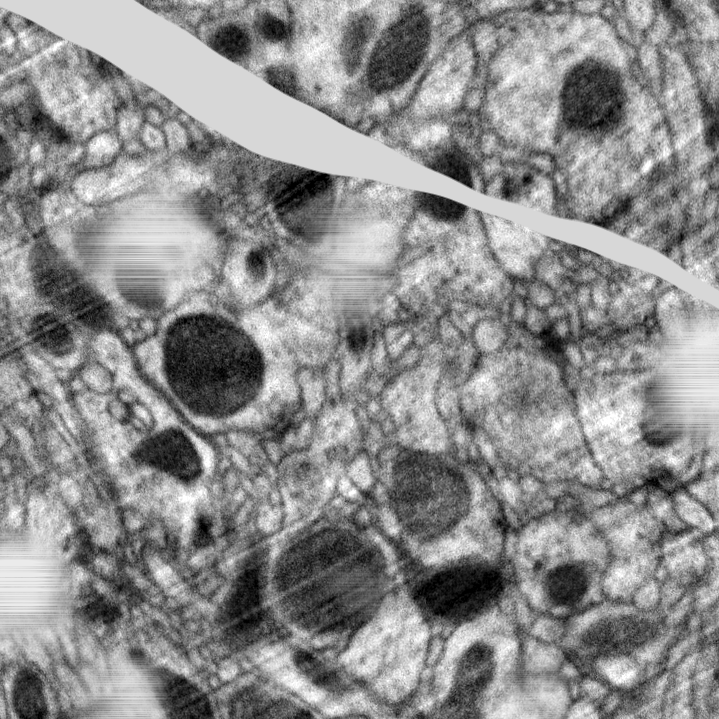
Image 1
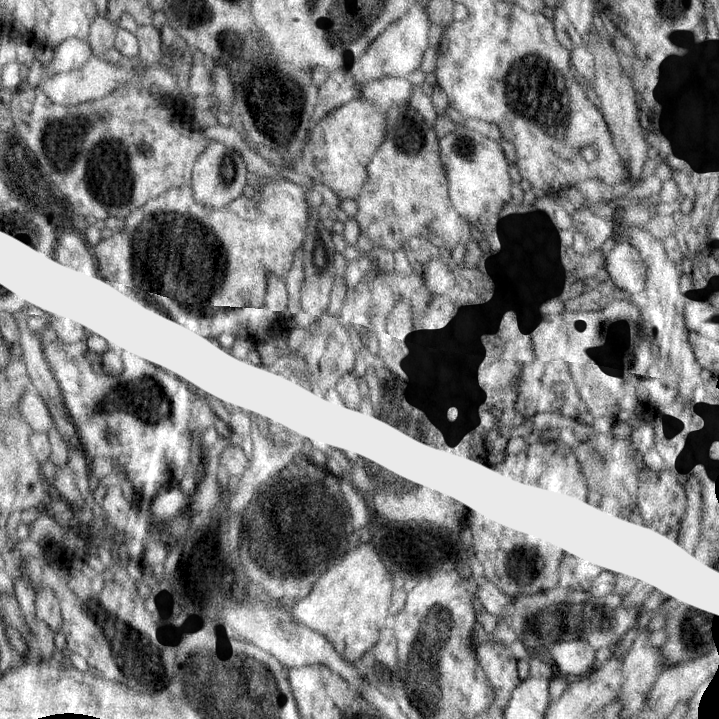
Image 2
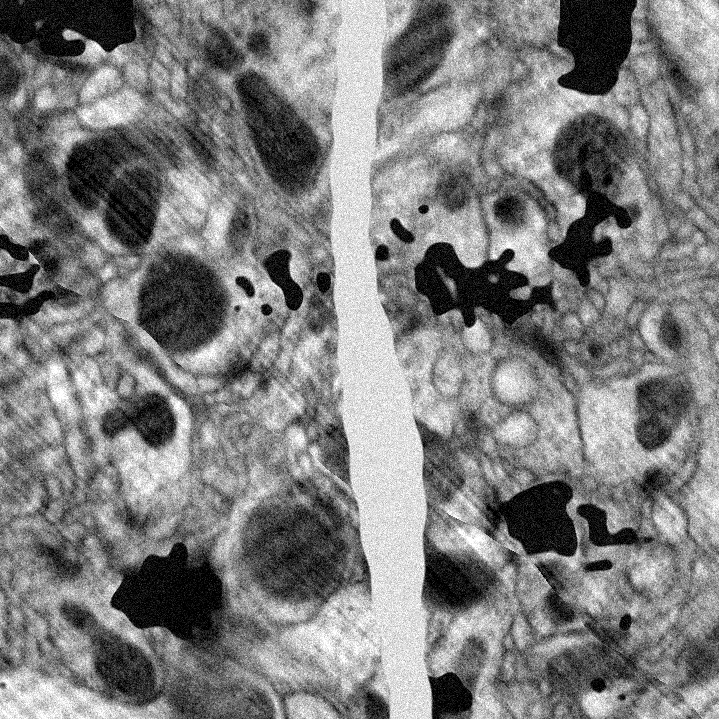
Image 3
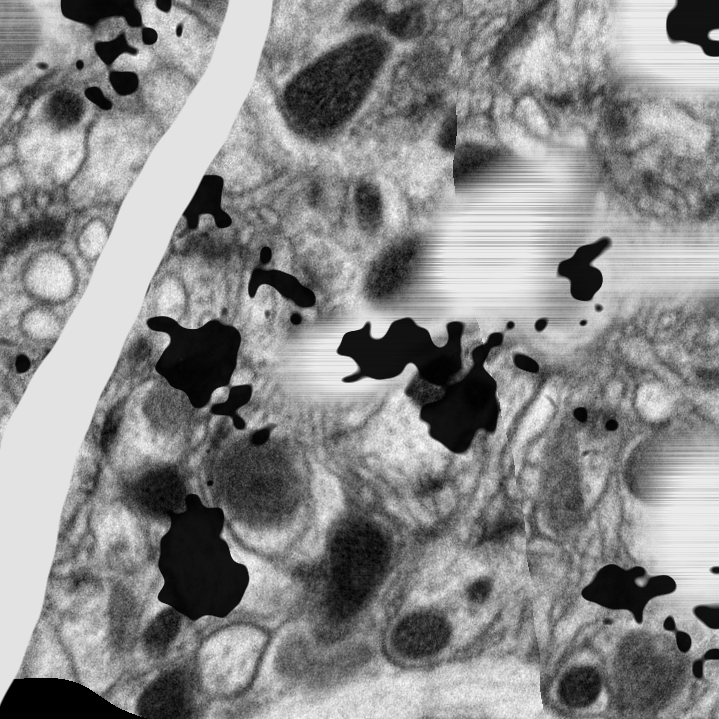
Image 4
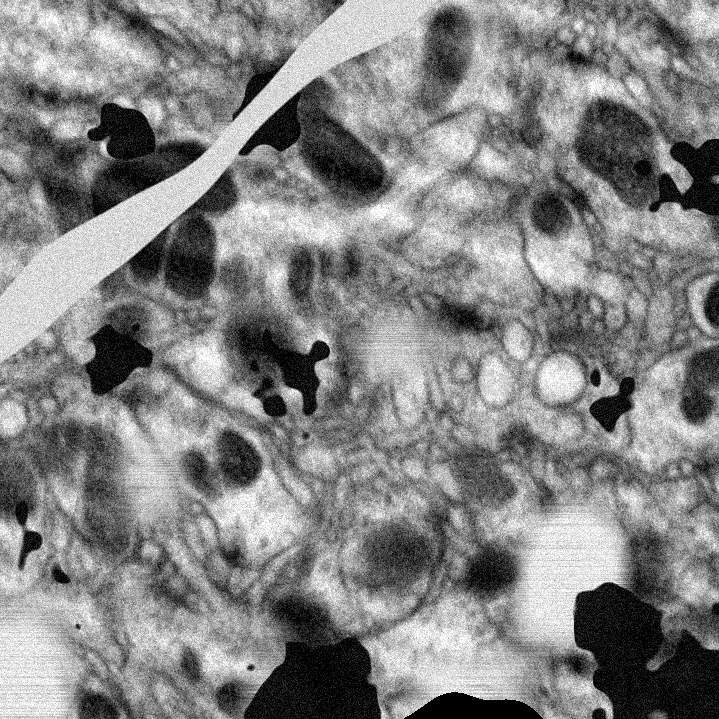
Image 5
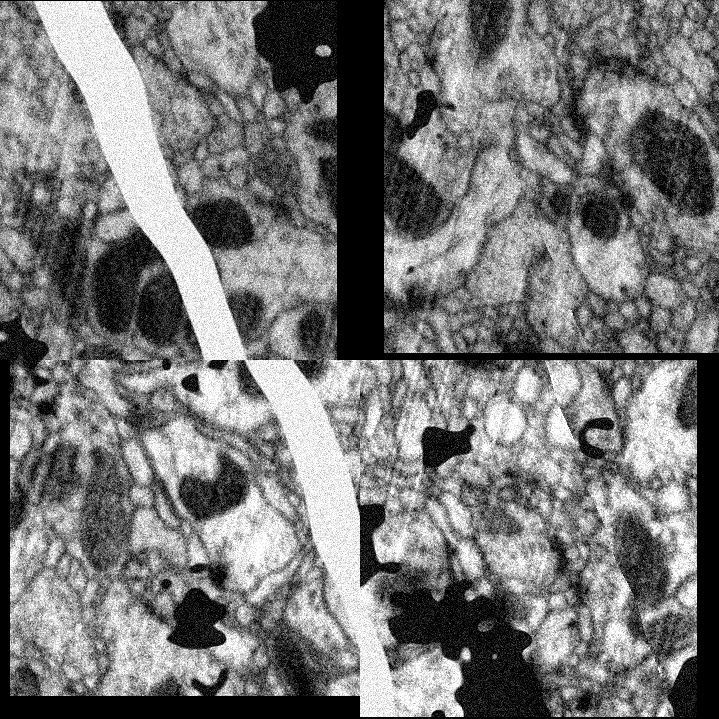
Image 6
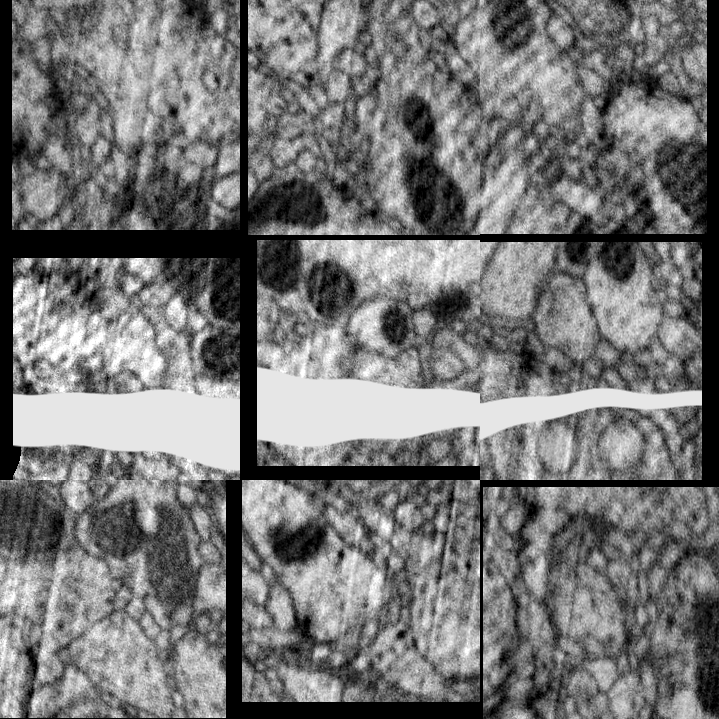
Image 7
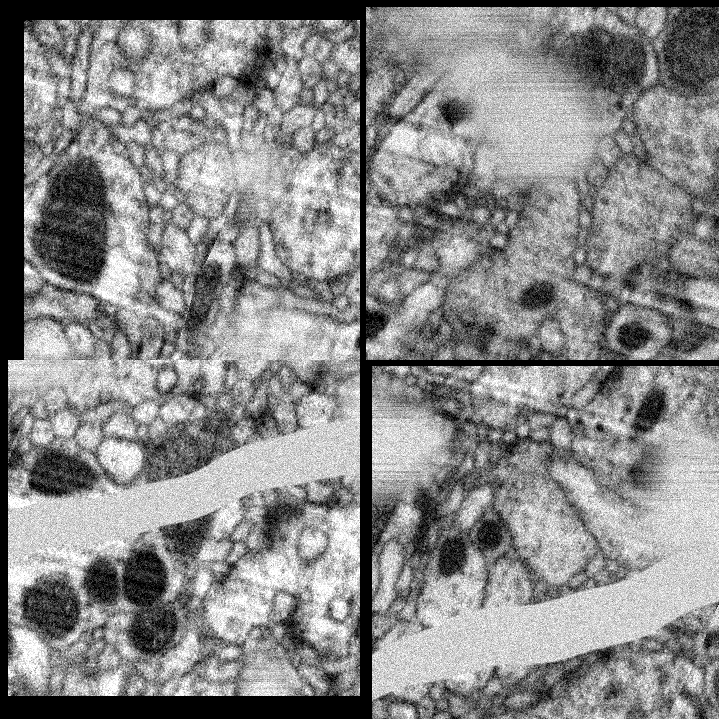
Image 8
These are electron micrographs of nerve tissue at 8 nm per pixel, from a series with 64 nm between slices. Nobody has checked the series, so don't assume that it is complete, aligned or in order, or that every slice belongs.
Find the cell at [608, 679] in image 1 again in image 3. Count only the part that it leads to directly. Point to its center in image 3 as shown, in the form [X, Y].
[601, 706]

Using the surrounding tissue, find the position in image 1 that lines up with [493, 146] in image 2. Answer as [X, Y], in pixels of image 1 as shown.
[544, 182]

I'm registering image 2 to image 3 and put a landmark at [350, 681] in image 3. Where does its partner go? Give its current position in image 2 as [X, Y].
[356, 651]

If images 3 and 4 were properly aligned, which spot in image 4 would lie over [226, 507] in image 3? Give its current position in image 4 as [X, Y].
[331, 447]

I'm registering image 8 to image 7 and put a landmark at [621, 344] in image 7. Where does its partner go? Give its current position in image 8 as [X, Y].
[476, 681]

